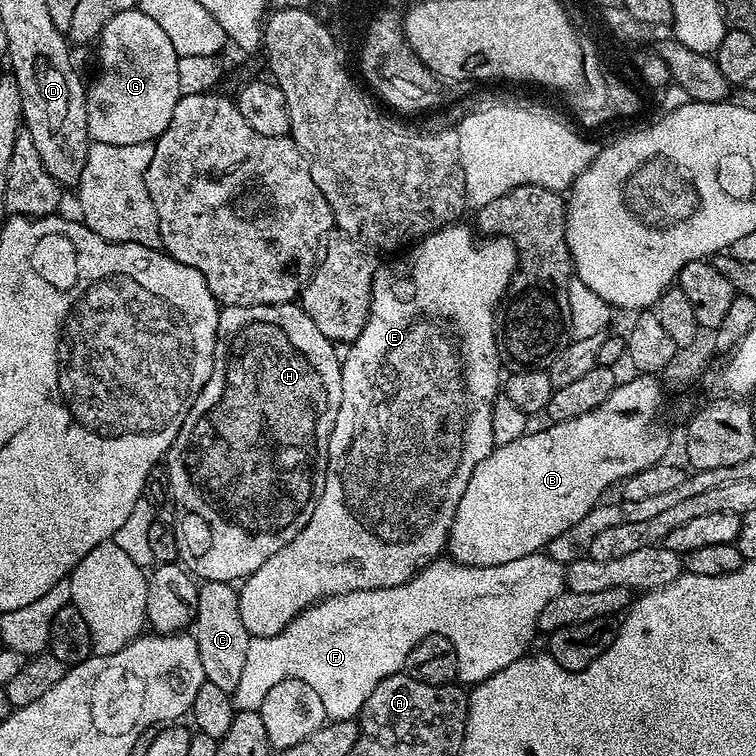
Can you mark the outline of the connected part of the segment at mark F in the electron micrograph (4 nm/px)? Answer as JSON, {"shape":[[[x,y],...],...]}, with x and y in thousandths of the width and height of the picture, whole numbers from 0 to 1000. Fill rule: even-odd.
{"shape":[[[718,729],[680,743],[636,751],[604,746],[593,738],[573,739],[532,775],[433,790],[411,804],[403,804],[368,839],[332,843],[325,860],[325,881],[320,881],[320,897],[315,897],[312,914],[306,917],[307,930],[316,940],[343,942],[352,918],[368,907],[368,902],[398,899],[421,913],[435,954],[467,954],[476,935],[480,938],[485,933],[495,907],[530,888],[542,860],[548,860],[548,854],[565,841],[575,840],[594,847],[602,857],[608,882],[607,898],[615,899],[612,903],[619,907],[636,905],[700,861],[698,851],[712,836],[712,812],[717,812],[728,791],[747,778],[747,747],[726,741]]]}

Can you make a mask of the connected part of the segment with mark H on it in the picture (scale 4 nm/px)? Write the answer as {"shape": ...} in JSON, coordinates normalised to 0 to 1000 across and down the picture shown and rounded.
{"shape":[[[396,401],[348,402],[347,405],[292,406],[291,425],[286,438],[286,472],[280,485],[280,497],[272,505],[270,517],[265,520],[262,532],[253,536],[250,548],[241,558],[241,569],[230,579],[222,593],[220,615],[222,614],[222,640],[228,644],[228,661],[233,665],[233,677],[238,681],[238,694],[231,694],[233,728],[239,747],[255,763],[271,767],[300,767],[317,770],[332,762],[352,738],[368,733],[373,722],[378,722],[410,690],[410,680],[415,680],[415,669],[421,669],[421,659],[426,659],[426,643],[431,638],[431,616],[434,615],[434,586],[442,569],[442,558],[447,553],[447,537],[452,532],[451,472],[444,472],[446,456],[415,431],[415,426],[403,415]]]}

